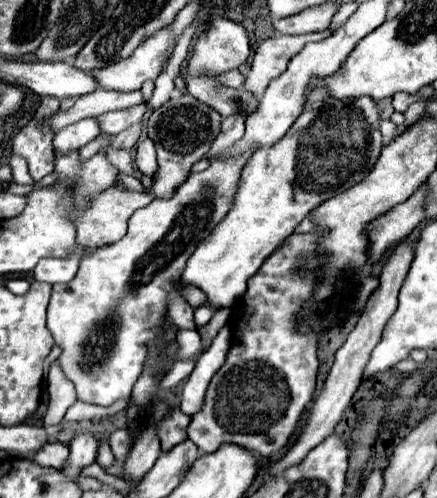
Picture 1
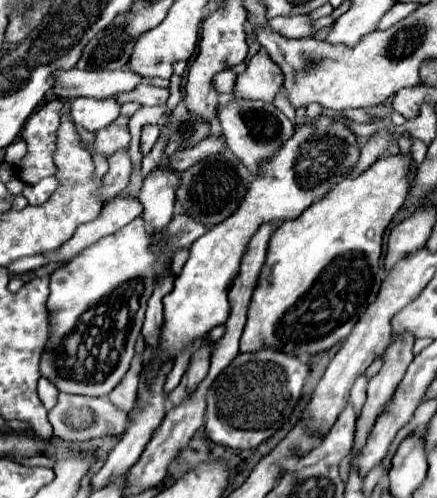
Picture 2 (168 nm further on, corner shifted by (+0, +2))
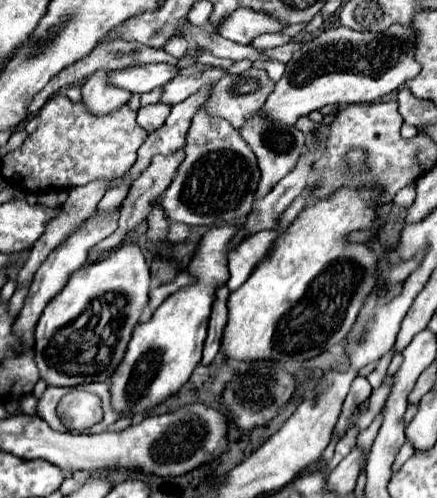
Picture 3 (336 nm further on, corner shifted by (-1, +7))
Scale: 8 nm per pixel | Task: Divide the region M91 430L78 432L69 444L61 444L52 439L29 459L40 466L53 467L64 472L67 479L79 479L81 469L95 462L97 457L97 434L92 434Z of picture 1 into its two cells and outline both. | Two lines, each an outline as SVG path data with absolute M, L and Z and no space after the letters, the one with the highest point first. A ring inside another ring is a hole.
M91 430L78 432L76 437L67 444L67 448L70 448L69 458L64 469L61 469L67 479L79 479L81 469L95 462L98 441L96 432L92 434Z
M52 439L41 450L38 450L36 454L30 456L29 459L37 462L40 466L53 467L61 471L67 464L69 451L70 448L67 448L67 444L61 444L57 440Z

